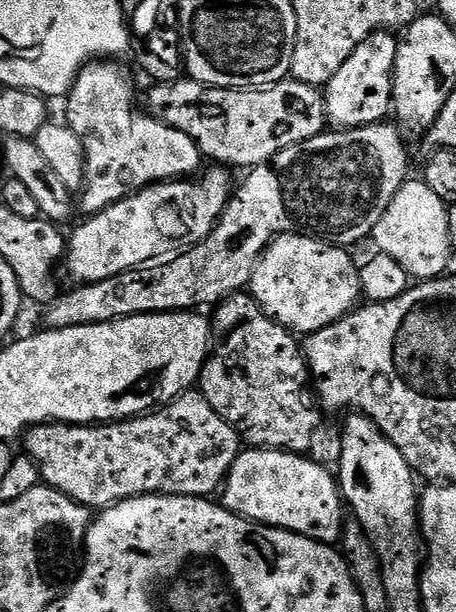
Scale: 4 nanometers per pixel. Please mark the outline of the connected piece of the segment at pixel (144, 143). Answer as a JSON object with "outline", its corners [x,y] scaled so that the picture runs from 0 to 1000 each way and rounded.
{"outline":[[[197,101],[169,121],[147,155],[140,198],[173,222],[186,245],[186,294],[173,337],[195,353],[344,297],[406,294],[443,276],[441,243],[410,216],[393,216],[393,209],[375,209],[316,178],[292,175],[300,160],[292,127],[257,101]]]}

